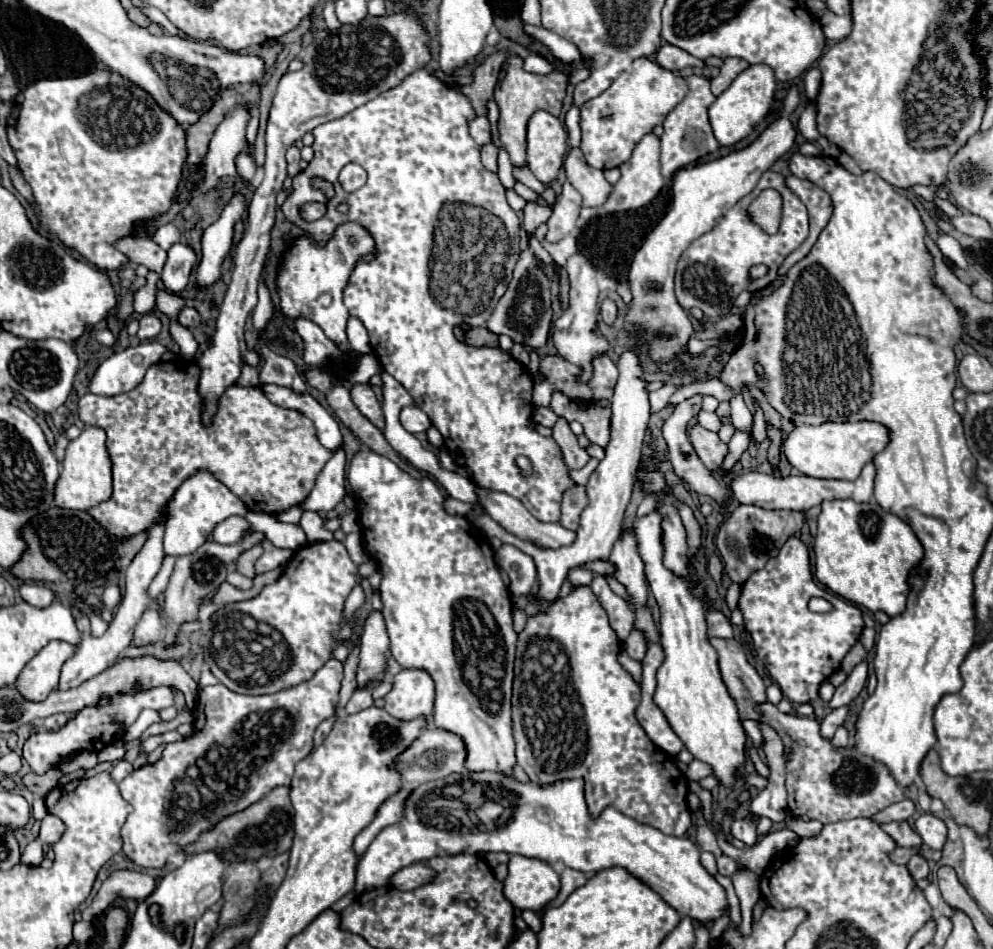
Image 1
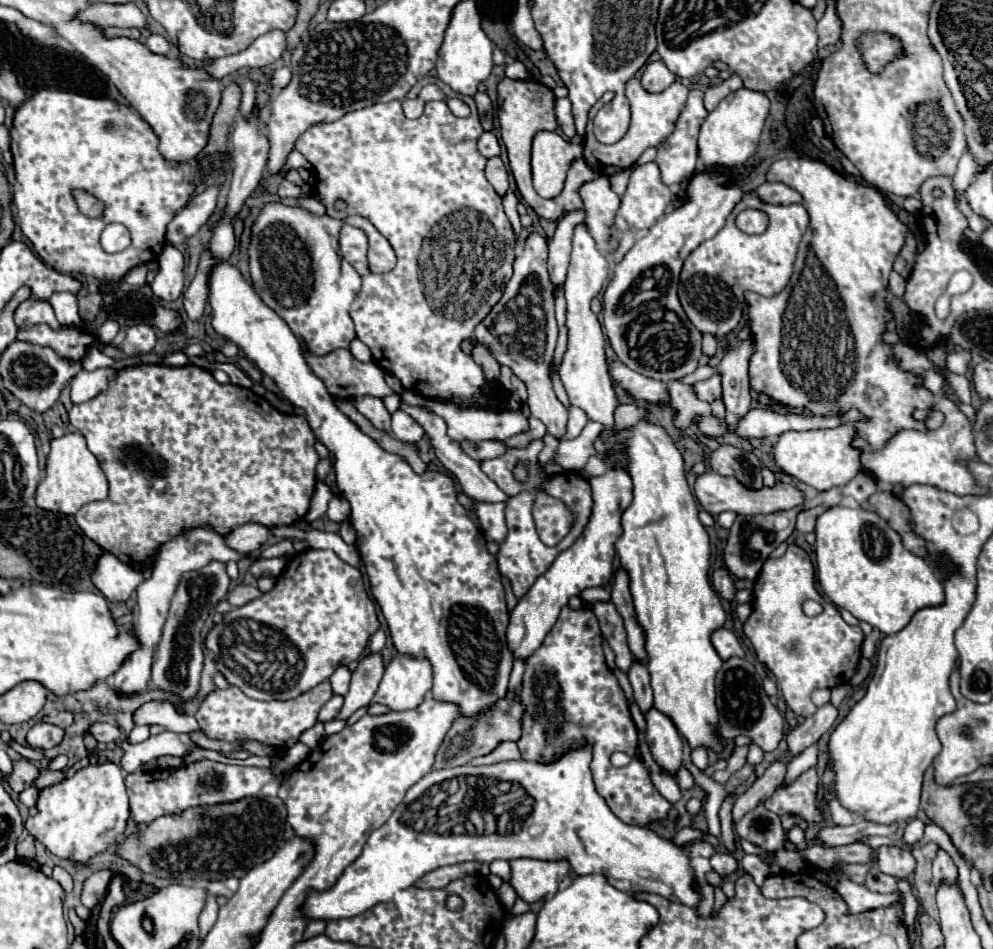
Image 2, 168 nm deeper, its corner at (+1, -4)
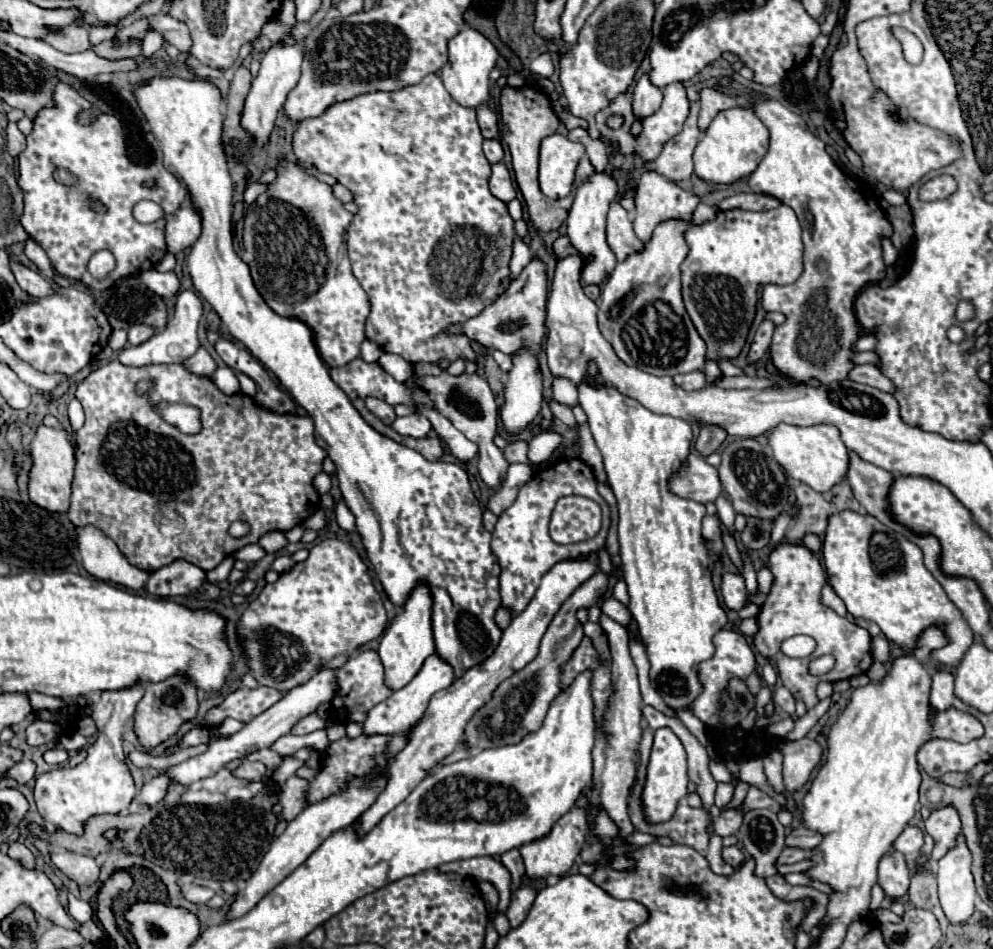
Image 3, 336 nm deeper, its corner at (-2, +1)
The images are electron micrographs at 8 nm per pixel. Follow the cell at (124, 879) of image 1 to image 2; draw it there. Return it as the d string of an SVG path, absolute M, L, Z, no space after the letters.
M95 871L91 877L85 879L83 893L81 893L81 903L87 909L93 909L101 901L101 897L105 897L105 889L107 889L111 877L113 877L111 871Z

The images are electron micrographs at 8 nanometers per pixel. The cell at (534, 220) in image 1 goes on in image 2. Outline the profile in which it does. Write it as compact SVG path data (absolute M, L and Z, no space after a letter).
M531 233L525 241L523 255L515 259L513 277L509 279L503 297L491 309L491 313L475 327L475 341L485 345L489 353L511 371L527 387L527 405L539 421L545 423L547 433L559 437L565 433L569 411L555 397L553 383L549 377L549 363L553 359L557 343L557 321L555 321L555 299L553 287L547 273L547 241Z

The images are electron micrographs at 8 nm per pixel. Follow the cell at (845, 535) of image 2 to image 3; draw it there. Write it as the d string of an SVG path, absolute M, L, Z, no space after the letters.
M842 510L828 518L822 554L828 582L854 618L876 622L888 640L908 650L914 648L918 634L926 626L942 624L946 626L950 644L932 656L946 666L958 666L974 634L940 582L924 566L920 548L904 534L894 532L870 514L862 516L854 510Z

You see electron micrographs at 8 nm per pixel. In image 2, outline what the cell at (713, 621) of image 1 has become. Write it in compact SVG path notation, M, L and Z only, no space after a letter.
M717 629L711 635L711 643L723 661L729 661L731 657L745 657L741 643L729 629Z

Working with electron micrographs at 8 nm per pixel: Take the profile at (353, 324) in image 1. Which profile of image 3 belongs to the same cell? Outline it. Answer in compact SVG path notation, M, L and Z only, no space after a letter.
M364 340L364 342L362 342L360 352L362 352L362 360L364 360L364 362L378 362L378 358L382 356L380 346L374 344L374 342L370 342L370 340Z

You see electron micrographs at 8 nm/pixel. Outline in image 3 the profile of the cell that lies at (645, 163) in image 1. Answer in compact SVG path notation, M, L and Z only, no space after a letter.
M646 170L636 180L636 218L634 218L634 232L642 242L648 242L652 236L652 230L658 222L668 218L690 218L694 208L698 206L700 196L682 190L678 184L670 182L668 178L660 176L656 170Z

